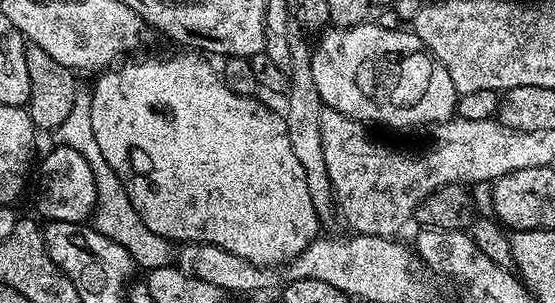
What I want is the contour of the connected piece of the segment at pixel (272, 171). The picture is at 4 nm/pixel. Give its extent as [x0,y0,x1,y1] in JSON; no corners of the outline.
[90,53,321,268]

